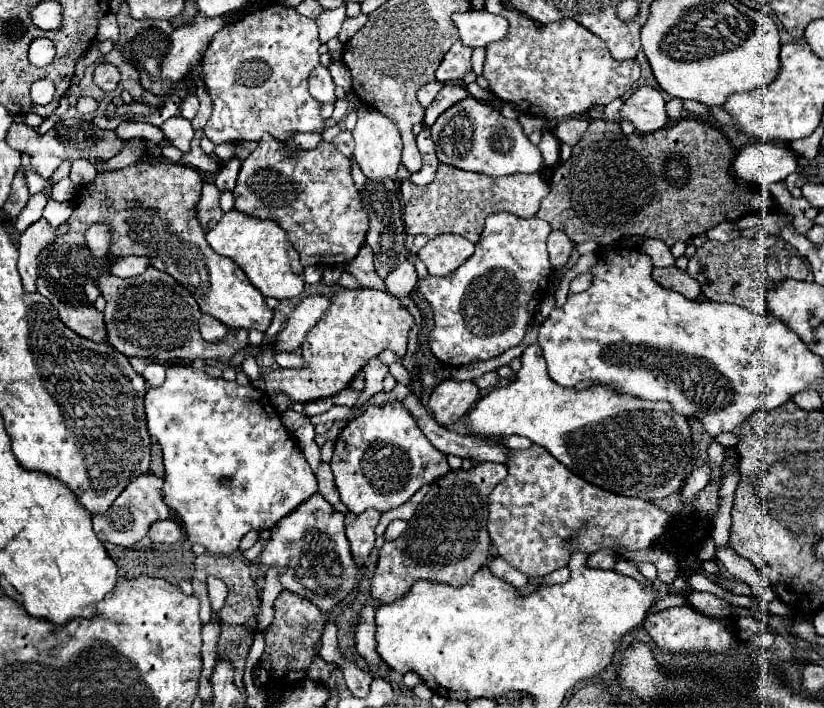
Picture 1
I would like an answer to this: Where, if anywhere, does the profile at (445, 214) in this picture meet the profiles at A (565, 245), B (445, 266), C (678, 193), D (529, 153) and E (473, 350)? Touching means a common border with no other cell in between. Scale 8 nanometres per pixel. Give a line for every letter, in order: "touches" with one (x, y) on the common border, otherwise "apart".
A: apart
B: touches (455, 233)
C: touches (543, 198)
D: touches (486, 173)
E: touches (504, 212)

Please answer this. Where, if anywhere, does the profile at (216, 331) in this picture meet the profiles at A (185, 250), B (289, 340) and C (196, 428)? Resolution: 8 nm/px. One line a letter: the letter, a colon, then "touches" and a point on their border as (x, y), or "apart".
A: touches (217, 319)
B: apart
C: apart

